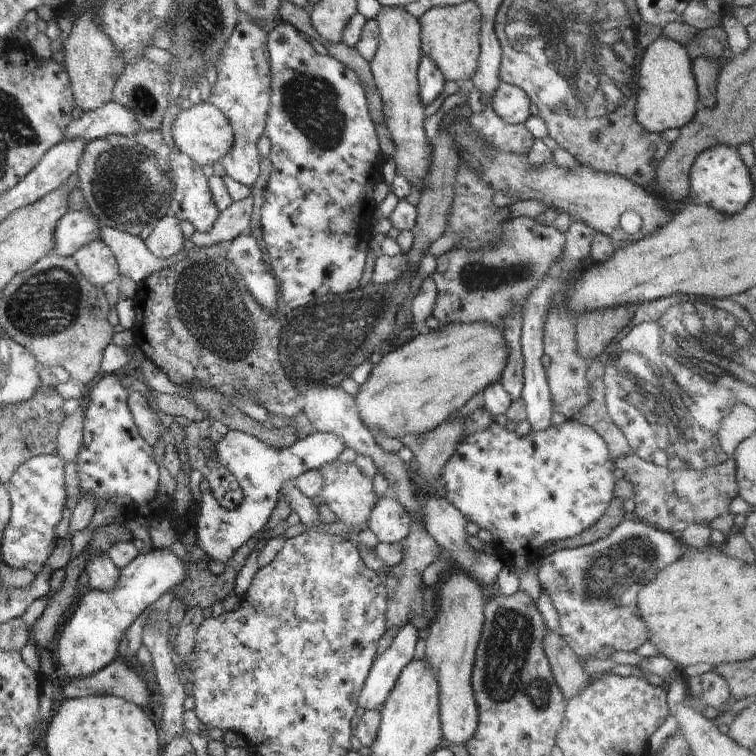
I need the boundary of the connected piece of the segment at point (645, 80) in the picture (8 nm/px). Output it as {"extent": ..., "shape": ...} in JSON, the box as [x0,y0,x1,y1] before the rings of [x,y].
{"extent":[635,36,698,132],"shape":[[[665,36],[656,38],[644,48],[642,62],[639,62],[639,93],[635,110],[636,120],[648,132],[681,129],[694,118],[698,108],[698,88],[691,61],[684,45]]]}

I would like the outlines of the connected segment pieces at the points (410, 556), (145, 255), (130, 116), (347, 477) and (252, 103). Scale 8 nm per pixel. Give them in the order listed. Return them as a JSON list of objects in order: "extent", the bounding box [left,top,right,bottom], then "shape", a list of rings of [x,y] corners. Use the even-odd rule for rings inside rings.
[{"extent":[385,516,440,628],"shape":[[[411,516],[411,527],[408,536],[402,541],[402,552],[404,552],[404,558],[402,562],[398,562],[393,567],[387,569],[385,577],[385,588],[388,592],[387,597],[387,611],[386,611],[386,622],[388,628],[403,627],[409,621],[409,615],[412,614],[411,606],[414,606],[416,601],[420,599],[420,592],[423,587],[423,572],[440,557],[440,547],[436,544],[424,524],[416,518]]]},{"extent":[98,224,190,283],"shape":[[[98,224],[98,232],[100,232],[100,240],[105,242],[114,253],[119,266],[119,274],[124,274],[135,283],[146,280],[156,271],[170,268],[186,256],[190,247],[187,245],[178,254],[163,259],[158,258],[139,235],[100,224]]]},{"extent":[65,100,140,143],"shape":[[[113,100],[65,126],[65,138],[82,138],[86,143],[109,135],[133,136],[140,131],[134,113]]]},{"extent":[320,461,378,529],"shape":[[[334,461],[325,464],[320,467],[320,474],[324,478],[324,486],[322,486],[322,492],[320,492],[324,504],[327,504],[328,508],[336,514],[336,518],[339,518],[344,524],[352,526],[354,529],[358,526],[364,526],[378,500],[376,494],[374,494],[372,480],[368,476],[364,476],[353,462],[341,464]]]},{"extent":[207,17,272,188],"shape":[[[241,17],[234,32],[222,46],[218,60],[216,60],[216,80],[212,84],[207,101],[220,109],[229,120],[233,130],[233,144],[230,152],[221,158],[220,162],[226,174],[252,188],[258,174],[260,161],[257,143],[265,132],[266,116],[270,108],[272,71],[267,49],[268,28],[264,28],[250,20]]]}]

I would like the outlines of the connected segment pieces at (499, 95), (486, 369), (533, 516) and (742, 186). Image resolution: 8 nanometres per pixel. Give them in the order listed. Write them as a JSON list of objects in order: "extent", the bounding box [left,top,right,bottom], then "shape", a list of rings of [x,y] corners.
[{"extent":[489,82,530,124],"shape":[[[501,82],[489,103],[492,110],[508,124],[524,123],[530,117],[530,99],[521,88],[513,84]]]},{"extent":[354,322,508,438],"shape":[[[471,322],[471,323],[456,323],[448,324],[448,326],[440,326],[435,330],[425,330],[420,332],[413,340],[406,342],[400,348],[389,352],[385,356],[382,356],[381,361],[374,365],[368,379],[364,384],[360,386],[356,396],[354,396],[354,404],[358,408],[358,414],[362,418],[362,422],[366,424],[366,428],[373,433],[374,436],[389,436],[391,438],[404,438],[404,435],[410,434],[426,434],[434,430],[437,426],[440,426],[443,422],[446,422],[454,412],[459,411],[462,406],[466,404],[473,396],[480,395],[482,390],[494,382],[500,380],[500,374],[502,374],[502,368],[506,366],[506,358],[508,358],[508,346],[504,342],[504,336],[502,336],[503,327],[498,328],[496,324],[488,324],[488,322]]]},{"extent":[441,419,617,572],"shape":[[[566,419],[565,422],[558,426],[551,424],[546,430],[530,430],[524,436],[518,436],[516,432],[510,431],[506,426],[500,426],[500,424],[494,421],[492,429],[486,428],[486,430],[474,432],[474,434],[468,435],[458,444],[454,454],[452,454],[444,468],[442,468],[441,480],[445,485],[445,497],[450,501],[450,504],[460,510],[462,516],[467,521],[474,522],[479,529],[482,528],[489,531],[494,543],[503,546],[503,548],[510,552],[514,567],[517,570],[526,572],[528,566],[533,563],[533,560],[541,558],[550,547],[560,544],[567,538],[574,538],[574,536],[590,528],[590,526],[596,524],[602,518],[602,514],[606,512],[606,507],[610,506],[610,502],[614,500],[614,488],[617,481],[614,474],[615,470],[614,460],[610,458],[610,452],[604,440],[596,434],[595,430],[592,430],[589,426],[580,424],[580,422],[576,422],[576,420]]]},{"extent":[688,145,754,214],"shape":[[[714,145],[696,157],[688,173],[688,183],[700,202],[704,202],[721,213],[734,214],[746,208],[746,204],[754,197],[754,184],[748,171],[736,147]]]}]

